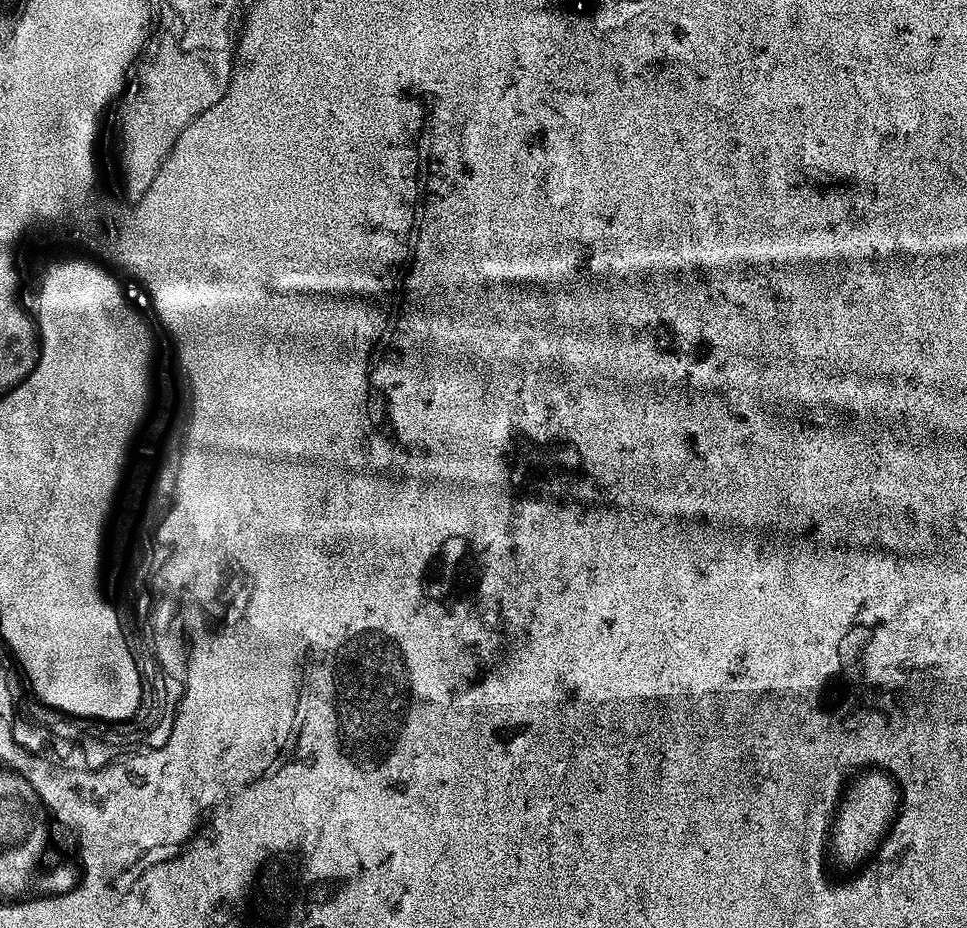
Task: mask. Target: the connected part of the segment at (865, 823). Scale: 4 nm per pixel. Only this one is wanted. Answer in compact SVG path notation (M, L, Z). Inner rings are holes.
M872 770L847 787L830 829L830 852L842 864L856 864L869 859L887 835L892 821L899 811L899 787L883 771Z

